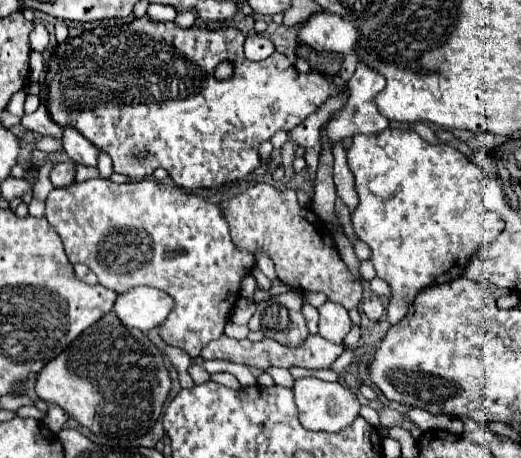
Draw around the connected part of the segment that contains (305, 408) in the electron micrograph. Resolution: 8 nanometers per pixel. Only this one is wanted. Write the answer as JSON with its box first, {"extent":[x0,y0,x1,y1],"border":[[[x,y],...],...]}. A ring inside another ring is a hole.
{"extent":[295,378,359,432],"border":[[[299,378],[295,380],[295,402],[299,408],[299,422],[307,430],[315,432],[339,432],[349,426],[359,416],[359,400],[357,396],[339,382],[325,382],[319,378]]]}

